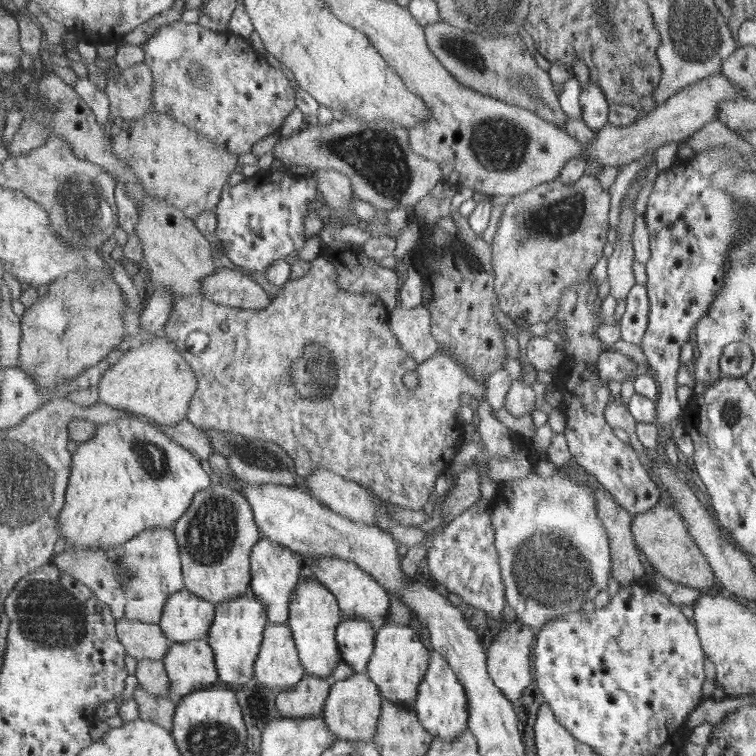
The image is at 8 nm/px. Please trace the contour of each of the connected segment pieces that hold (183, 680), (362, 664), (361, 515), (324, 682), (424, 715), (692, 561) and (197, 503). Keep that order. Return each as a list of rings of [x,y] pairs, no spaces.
[[[208,639],[171,643],[164,664],[171,681],[171,695],[176,699],[210,688],[220,679]]]
[[[343,619],[337,626],[336,638],[342,658],[355,673],[365,673],[376,649],[373,624],[365,619]]]
[[[320,469],[306,478],[311,494],[331,510],[366,525],[377,524],[379,497],[355,481],[345,479],[329,470]]]
[[[307,675],[289,692],[279,693],[276,708],[283,717],[315,718],[324,716],[332,683],[325,677]]]
[[[434,648],[430,653],[429,670],[425,673],[425,680],[420,684],[420,692],[413,709],[421,719],[421,724],[434,737],[453,741],[461,737],[469,727],[468,694],[461,684],[460,678],[443,654]]]
[[[662,502],[650,511],[633,516],[632,531],[637,548],[661,575],[673,582],[700,589],[704,593],[707,588],[715,586],[716,574],[713,572],[713,567],[689,531],[687,521],[673,506]]]
[[[215,481],[209,489],[201,490],[193,497],[193,504],[185,516],[177,521],[173,528],[180,543],[180,555],[185,586],[197,596],[216,604],[237,599],[252,588],[252,552],[253,547],[263,537],[257,526],[253,507],[243,493],[232,489],[232,486]]]

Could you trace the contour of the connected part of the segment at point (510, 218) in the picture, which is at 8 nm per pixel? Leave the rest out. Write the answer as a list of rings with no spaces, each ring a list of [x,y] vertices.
[[[587,172],[577,182],[565,183],[558,179],[543,183],[525,194],[513,197],[500,216],[500,222],[491,244],[492,268],[496,273],[496,298],[501,310],[511,318],[524,317],[527,322],[555,320],[564,300],[565,289],[577,280],[590,280],[591,270],[603,256],[609,232],[611,194],[596,175]]]

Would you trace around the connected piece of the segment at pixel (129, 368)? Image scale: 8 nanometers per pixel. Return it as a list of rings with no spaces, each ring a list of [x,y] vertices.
[[[153,336],[147,344],[130,349],[125,357],[101,376],[100,402],[108,409],[125,409],[153,420],[160,426],[175,426],[186,420],[189,402],[199,388],[199,377],[177,344],[168,336]]]

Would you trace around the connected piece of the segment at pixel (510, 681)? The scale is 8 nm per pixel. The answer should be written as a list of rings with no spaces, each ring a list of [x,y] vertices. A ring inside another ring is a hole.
[[[516,619],[509,623],[503,631],[494,633],[493,641],[488,647],[488,671],[508,699],[519,700],[523,690],[531,684],[531,652],[533,652],[533,635],[536,634],[527,625]]]

